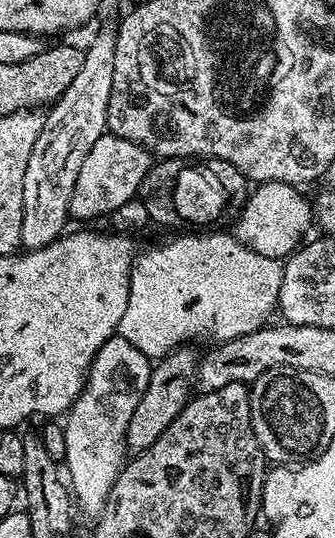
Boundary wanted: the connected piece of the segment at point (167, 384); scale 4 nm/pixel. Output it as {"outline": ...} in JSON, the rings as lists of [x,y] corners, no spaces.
{"outline":[[[191,345],[177,347],[152,366],[149,385],[145,393],[141,393],[141,401],[137,401],[137,409],[133,409],[133,417],[129,417],[127,449],[132,456],[150,449],[153,441],[157,441],[157,437],[165,433],[165,429],[173,423],[177,413],[181,413],[187,400],[192,398],[195,366],[199,364],[201,358],[200,352],[195,352],[193,348],[194,346]]]}

